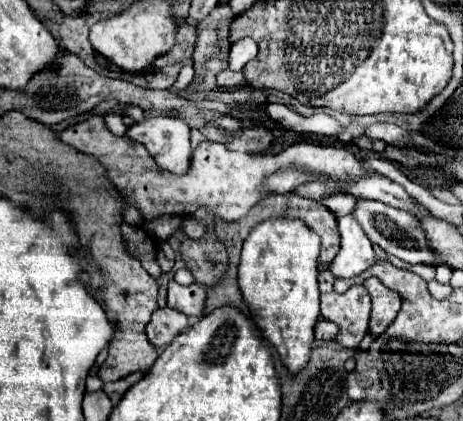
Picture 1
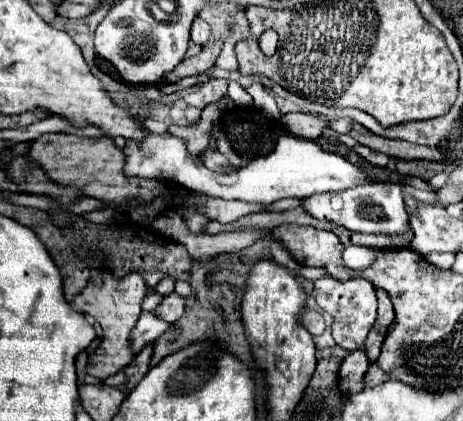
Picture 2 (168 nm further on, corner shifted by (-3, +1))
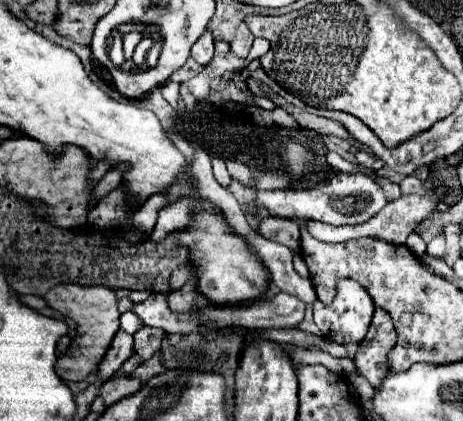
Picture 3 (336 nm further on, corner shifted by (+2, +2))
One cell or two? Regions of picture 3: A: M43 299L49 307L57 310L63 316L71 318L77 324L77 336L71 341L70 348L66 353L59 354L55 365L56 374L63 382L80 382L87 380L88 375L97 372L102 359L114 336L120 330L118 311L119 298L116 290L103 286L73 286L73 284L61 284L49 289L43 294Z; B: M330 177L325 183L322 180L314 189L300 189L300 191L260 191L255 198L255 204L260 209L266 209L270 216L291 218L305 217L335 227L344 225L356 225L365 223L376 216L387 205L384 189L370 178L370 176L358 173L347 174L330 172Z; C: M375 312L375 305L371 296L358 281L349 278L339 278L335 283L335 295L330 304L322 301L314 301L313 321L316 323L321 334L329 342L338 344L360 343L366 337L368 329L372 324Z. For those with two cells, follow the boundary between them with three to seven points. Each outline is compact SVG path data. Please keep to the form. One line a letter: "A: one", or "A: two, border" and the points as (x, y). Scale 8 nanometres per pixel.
A: one
B: one
C: one

